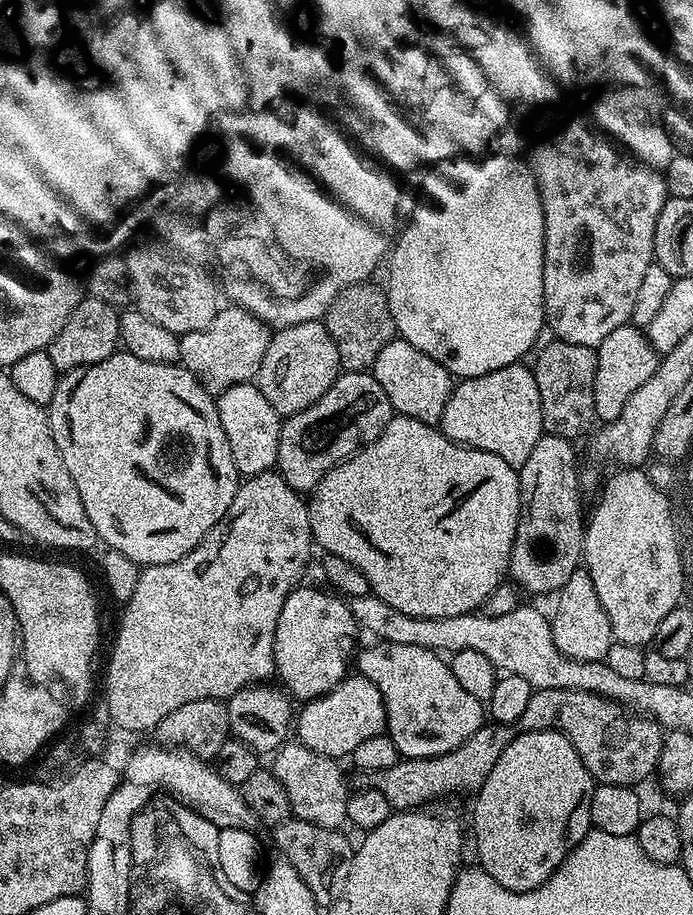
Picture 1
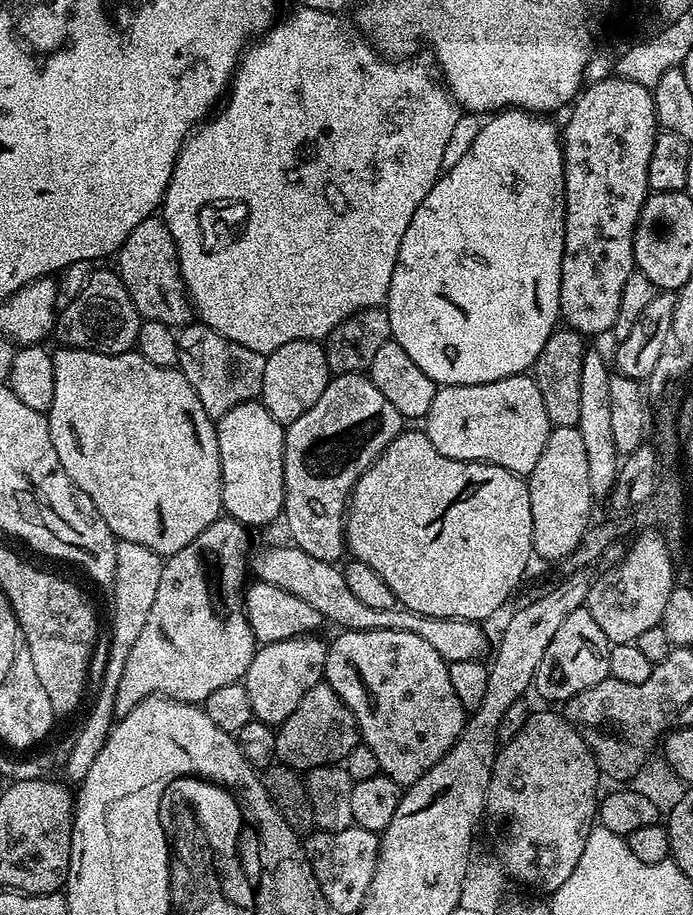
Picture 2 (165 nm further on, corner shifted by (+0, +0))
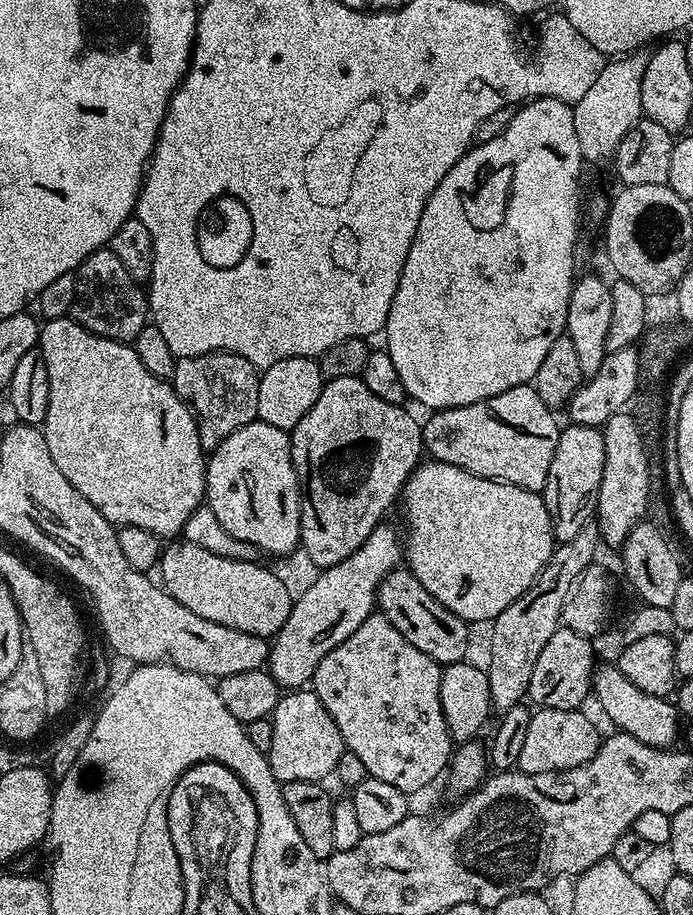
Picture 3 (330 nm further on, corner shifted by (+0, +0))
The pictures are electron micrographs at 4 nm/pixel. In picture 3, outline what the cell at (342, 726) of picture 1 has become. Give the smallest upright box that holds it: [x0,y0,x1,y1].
[266,690,346,782]

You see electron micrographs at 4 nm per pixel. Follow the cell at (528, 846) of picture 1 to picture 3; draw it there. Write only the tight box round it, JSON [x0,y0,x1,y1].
[516,708,602,774]

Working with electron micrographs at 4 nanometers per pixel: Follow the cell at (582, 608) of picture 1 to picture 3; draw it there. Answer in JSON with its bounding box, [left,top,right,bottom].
[526,628,598,709]

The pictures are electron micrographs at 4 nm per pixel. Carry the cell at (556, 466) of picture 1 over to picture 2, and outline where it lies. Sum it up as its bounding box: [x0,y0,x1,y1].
[526,427,594,562]

